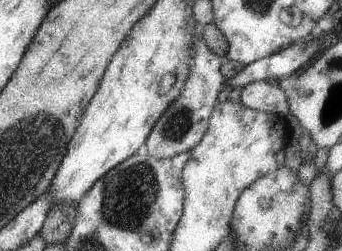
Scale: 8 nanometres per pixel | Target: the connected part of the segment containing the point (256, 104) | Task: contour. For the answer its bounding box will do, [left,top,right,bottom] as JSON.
[240,80,290,117]

